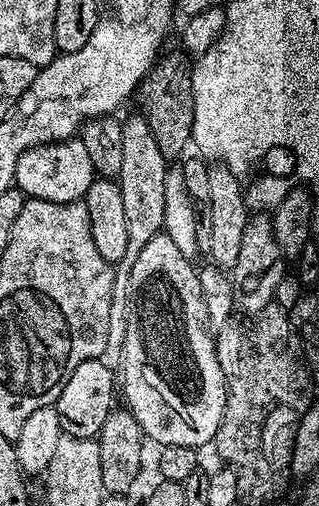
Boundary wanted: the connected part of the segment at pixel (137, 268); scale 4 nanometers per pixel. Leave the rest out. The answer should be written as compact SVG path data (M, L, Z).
M161 232L153 235L153 239L145 243L141 255L137 255L137 263L133 263L133 275L129 275L125 293L127 326L123 329L121 397L127 400L124 401L126 408L137 419L144 438L151 440L152 437L156 446L210 446L221 427L227 402L227 380L223 374L223 361L215 350L216 334L211 327L209 311L205 311L205 299L201 299L199 269L191 259L177 251L169 235Z

